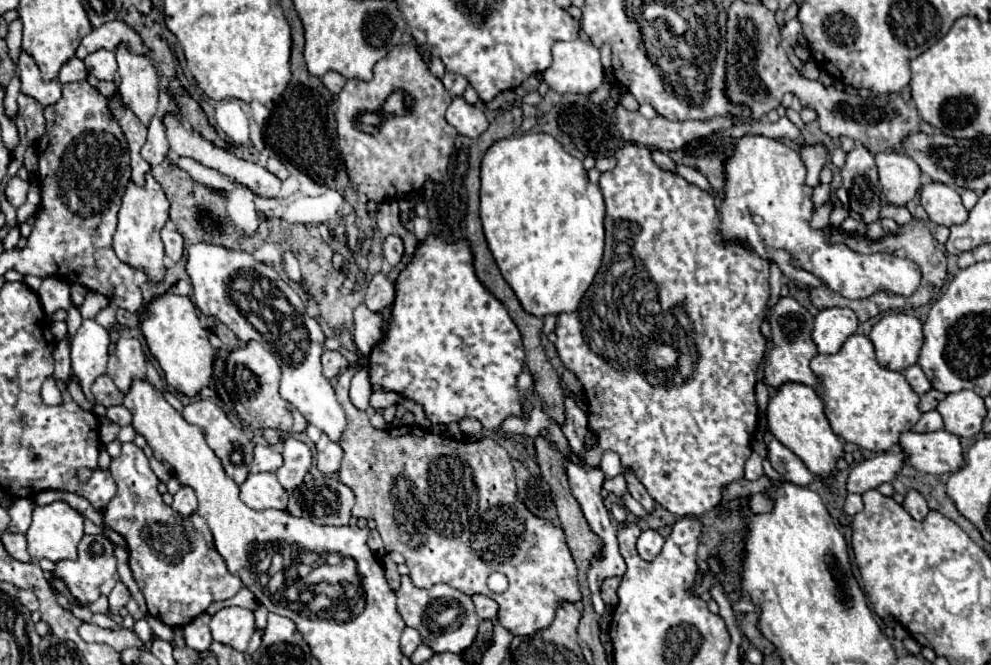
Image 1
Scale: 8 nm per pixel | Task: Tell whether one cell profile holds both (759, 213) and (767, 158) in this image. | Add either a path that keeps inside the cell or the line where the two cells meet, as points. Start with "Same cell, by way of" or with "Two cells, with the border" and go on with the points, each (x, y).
Same cell, by way of (770, 186)

